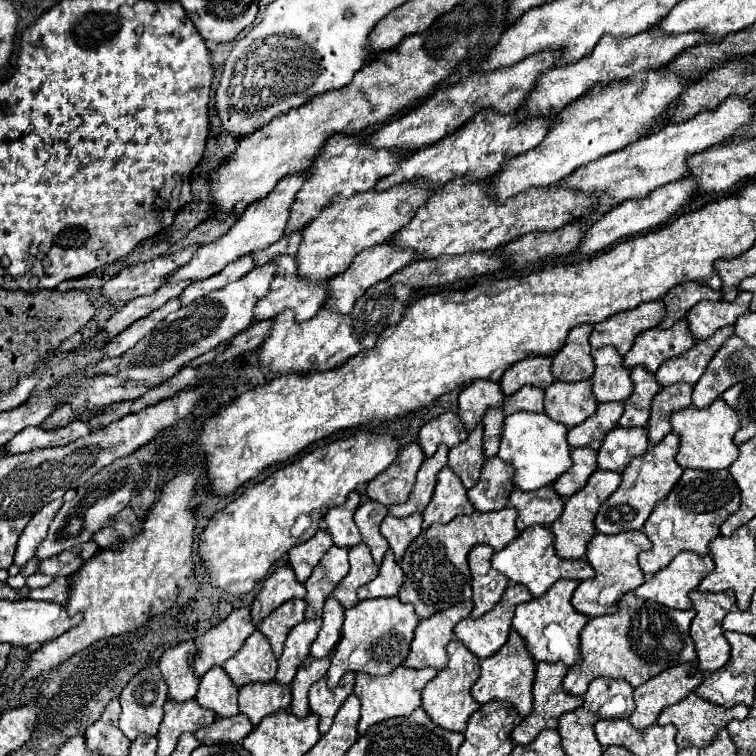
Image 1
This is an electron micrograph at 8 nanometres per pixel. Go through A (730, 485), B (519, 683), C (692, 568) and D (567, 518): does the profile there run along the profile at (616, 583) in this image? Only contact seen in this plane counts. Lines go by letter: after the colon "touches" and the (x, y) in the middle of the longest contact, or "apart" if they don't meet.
A: touches (644, 551)
B: apart
C: touches (639, 585)
D: touches (587, 545)

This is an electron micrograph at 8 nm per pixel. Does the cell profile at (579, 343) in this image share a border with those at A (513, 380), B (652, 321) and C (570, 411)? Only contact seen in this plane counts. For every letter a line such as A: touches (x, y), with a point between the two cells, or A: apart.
A: touches (552, 369)
B: touches (589, 338)
C: touches (572, 381)

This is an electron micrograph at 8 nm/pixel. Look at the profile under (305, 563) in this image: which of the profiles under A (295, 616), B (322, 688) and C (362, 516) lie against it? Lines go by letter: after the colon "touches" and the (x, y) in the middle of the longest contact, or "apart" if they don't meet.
A: apart
B: apart
C: apart

